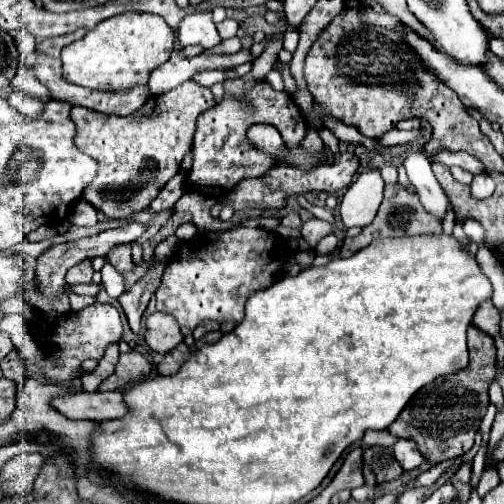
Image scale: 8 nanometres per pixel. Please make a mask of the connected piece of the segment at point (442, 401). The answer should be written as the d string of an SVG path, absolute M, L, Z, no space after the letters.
M474 325L468 327L468 351L470 365L456 373L438 377L436 383L420 389L398 419L390 425L390 433L400 439L412 439L426 461L440 463L444 459L452 459L464 455L474 445L474 435L480 425L480 413L484 417L488 407L488 387L496 377L496 347L494 339Z

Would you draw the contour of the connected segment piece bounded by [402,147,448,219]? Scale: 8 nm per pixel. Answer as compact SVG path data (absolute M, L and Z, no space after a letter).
M408 147L402 153L402 163L406 165L406 175L410 183L416 187L416 193L424 209L430 209L430 213L434 213L438 219L444 219L448 197L430 169L430 159L424 155L420 147Z

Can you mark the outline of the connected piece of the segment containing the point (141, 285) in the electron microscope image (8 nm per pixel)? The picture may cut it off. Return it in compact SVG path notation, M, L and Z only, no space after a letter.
M162 269L148 271L138 283L132 285L130 291L126 291L126 293L120 295L120 305L122 305L122 309L124 309L126 317L128 317L130 329L134 333L140 333L142 315L144 315L144 311L148 307L148 301L152 297L154 289L158 289L158 285L160 285L160 277L162 277L160 271Z

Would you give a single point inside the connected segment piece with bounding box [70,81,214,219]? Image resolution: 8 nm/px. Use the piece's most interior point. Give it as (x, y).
(137, 154)

